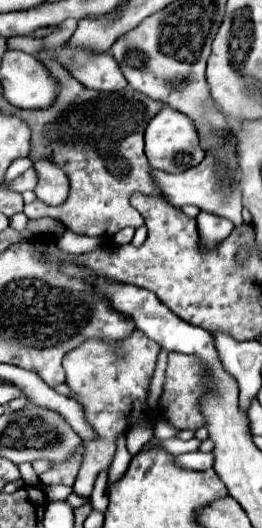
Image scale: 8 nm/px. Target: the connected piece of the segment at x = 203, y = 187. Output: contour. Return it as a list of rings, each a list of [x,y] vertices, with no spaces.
[[[205,157],[197,167],[191,167],[183,173],[177,173],[177,175],[171,175],[171,173],[165,173],[165,171],[157,171],[157,169],[151,169],[151,177],[153,177],[153,183],[157,185],[157,189],[161,191],[161,195],[175,207],[183,207],[183,205],[195,205],[199,207],[201,211],[209,211],[209,213],[215,213],[215,215],[221,215],[221,217],[227,217],[233,221],[235,227],[239,227],[243,223],[241,219],[241,191],[233,185],[231,189],[223,189],[219,179],[221,179],[221,171],[223,167],[219,163],[215,163],[215,157]]]

